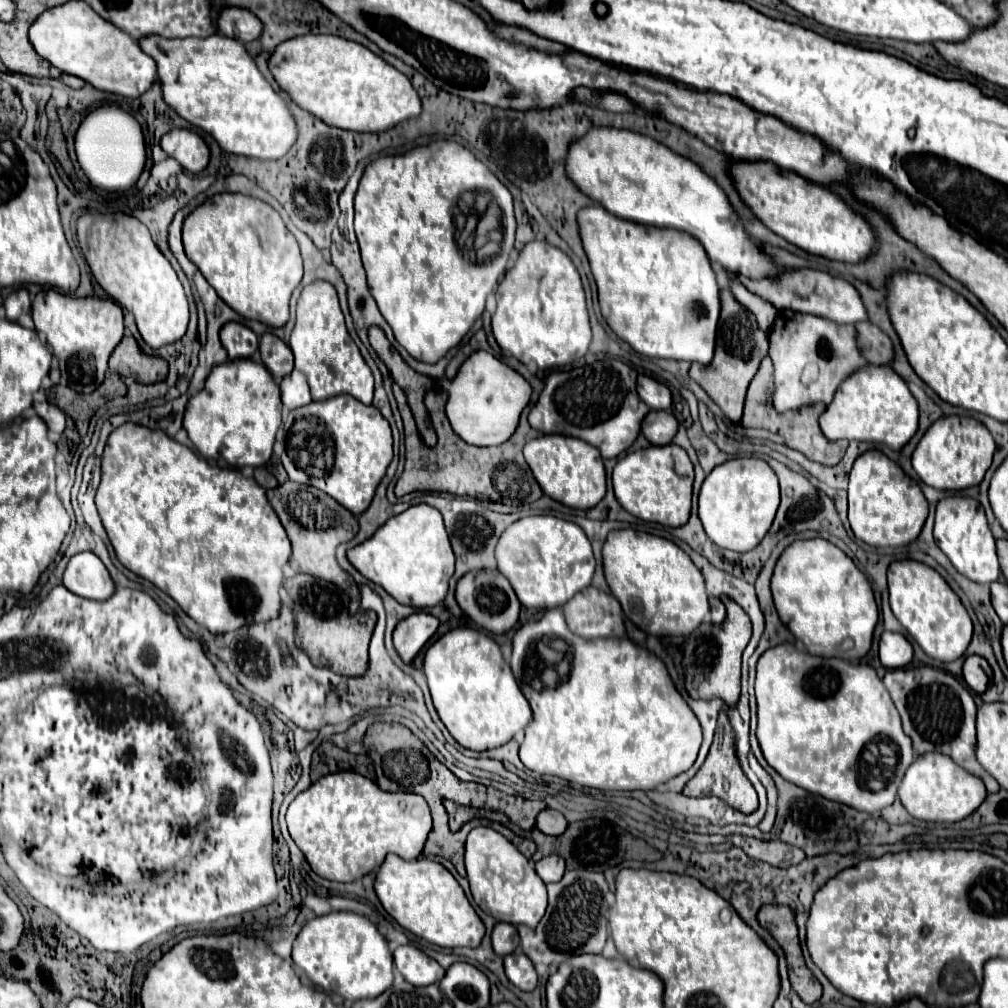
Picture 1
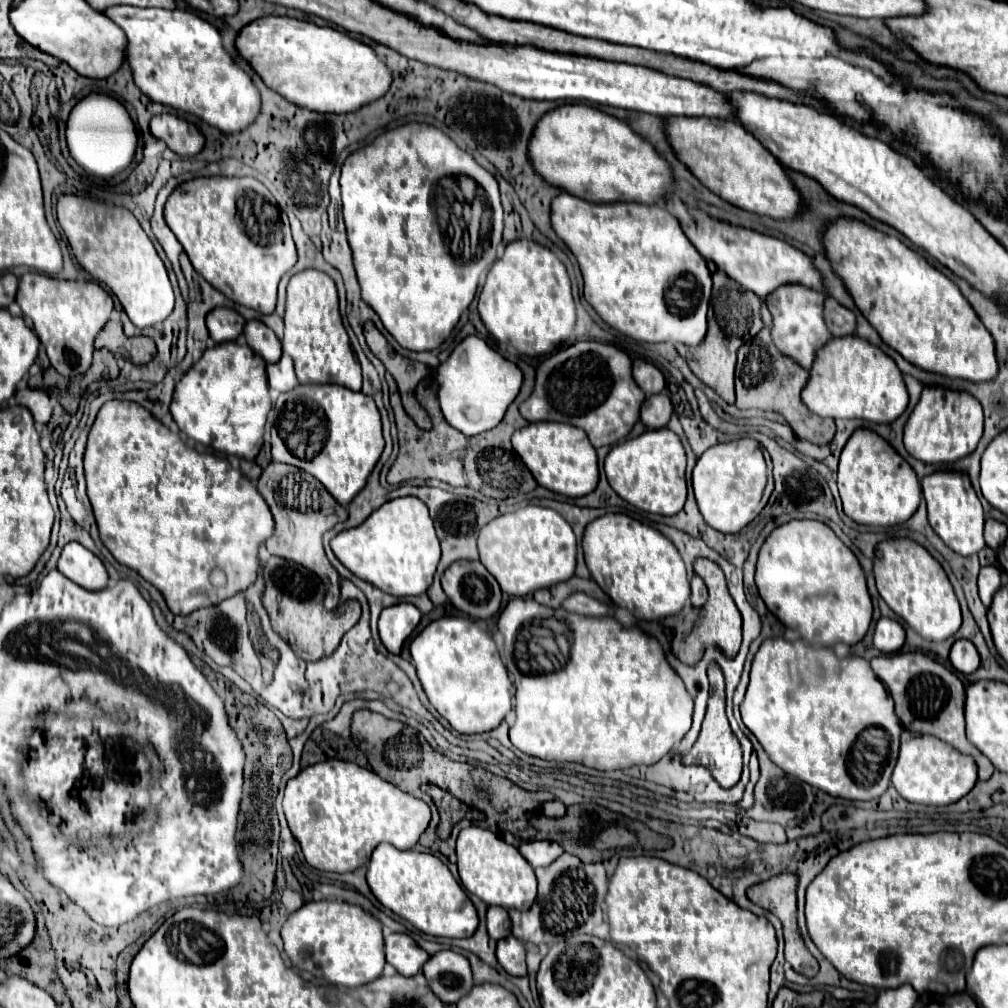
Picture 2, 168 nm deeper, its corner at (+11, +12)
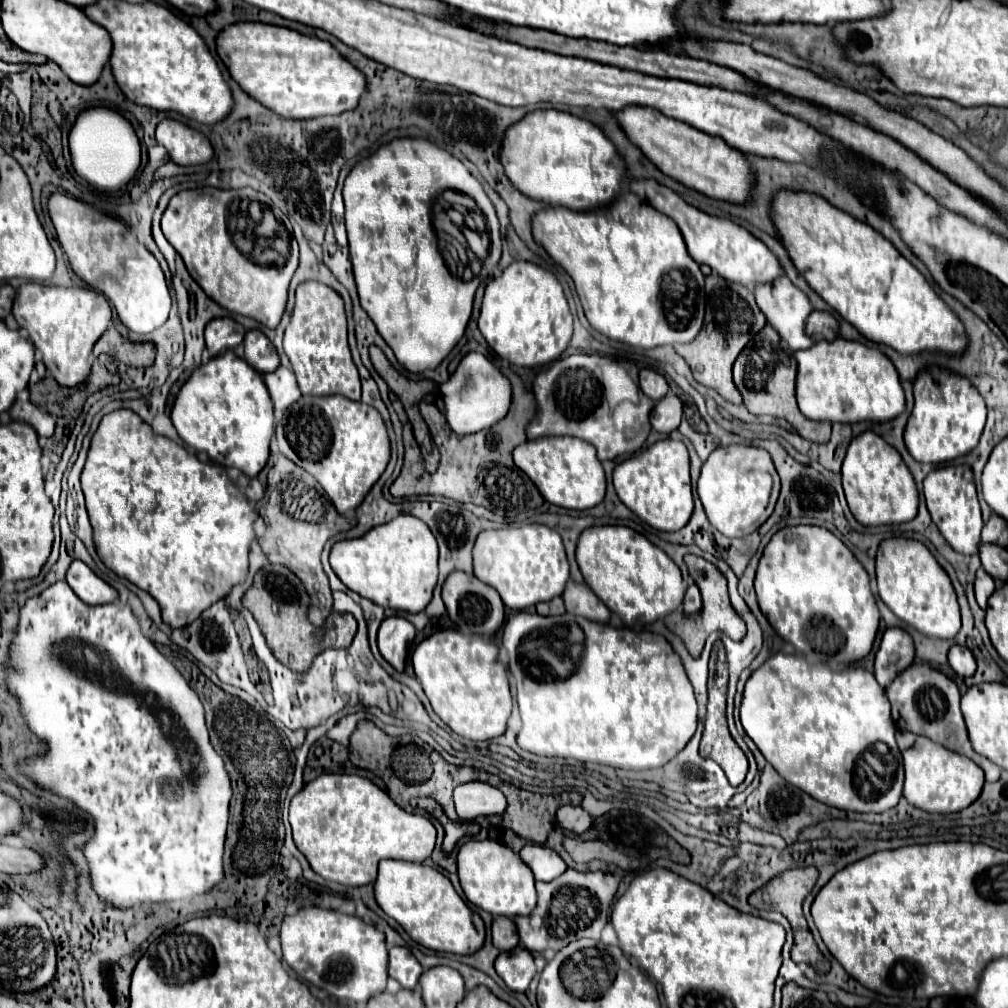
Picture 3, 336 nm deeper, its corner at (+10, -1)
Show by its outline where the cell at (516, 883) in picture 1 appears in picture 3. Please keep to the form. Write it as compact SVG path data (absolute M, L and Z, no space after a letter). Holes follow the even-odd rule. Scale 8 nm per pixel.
M469 841L461 845L457 855L457 867L459 867L459 881L461 889L473 905L479 909L499 917L517 917L517 915L529 915L535 909L537 892L535 878L521 863L521 857L513 853L509 847L497 843L497 841Z

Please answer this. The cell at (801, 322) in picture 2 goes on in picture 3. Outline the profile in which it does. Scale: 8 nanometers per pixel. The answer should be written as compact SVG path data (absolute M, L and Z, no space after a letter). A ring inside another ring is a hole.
M787 277L777 279L777 283L771 283L769 287L757 287L755 299L757 299L759 309L765 313L767 323L779 331L783 343L787 343L789 349L793 349L793 351L795 349L809 349L815 345L815 341L805 331L805 323L807 323L807 317L811 315L813 307L809 303L807 295L799 287L795 287Z

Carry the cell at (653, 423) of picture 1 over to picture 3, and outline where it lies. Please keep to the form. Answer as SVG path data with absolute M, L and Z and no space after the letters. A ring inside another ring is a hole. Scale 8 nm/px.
M667 393L651 411L649 421L651 427L659 433L671 433L679 427L681 423L681 415L683 415L683 405L679 401L677 395Z

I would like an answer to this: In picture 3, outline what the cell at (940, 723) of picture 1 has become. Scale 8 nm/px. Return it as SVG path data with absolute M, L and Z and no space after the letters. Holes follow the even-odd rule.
M913 663L911 667L901 671L887 685L885 693L887 693L889 701L891 701L893 721L895 721L897 729L929 737L931 741L969 757L971 761L975 761L985 771L985 781L987 783L993 783L993 781L999 779L1001 769L995 763L991 763L989 759L979 757L971 749L971 743L969 743L969 737L967 737L967 729L965 729L965 723L963 723L963 715L959 711L961 693L959 693L957 685L949 677L945 677L937 669L931 669L927 663Z

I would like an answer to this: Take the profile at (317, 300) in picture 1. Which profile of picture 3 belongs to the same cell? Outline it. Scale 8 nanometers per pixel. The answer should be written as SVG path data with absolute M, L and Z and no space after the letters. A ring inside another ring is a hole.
M305 281L297 287L295 307L285 329L283 347L303 395L343 395L351 401L361 399L359 373L347 345L345 307L337 291L317 281Z

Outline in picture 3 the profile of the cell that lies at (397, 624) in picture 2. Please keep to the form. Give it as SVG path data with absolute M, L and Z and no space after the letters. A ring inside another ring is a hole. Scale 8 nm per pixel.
M387 617L379 627L379 651L397 671L403 671L407 647L415 639L415 627L403 617Z

